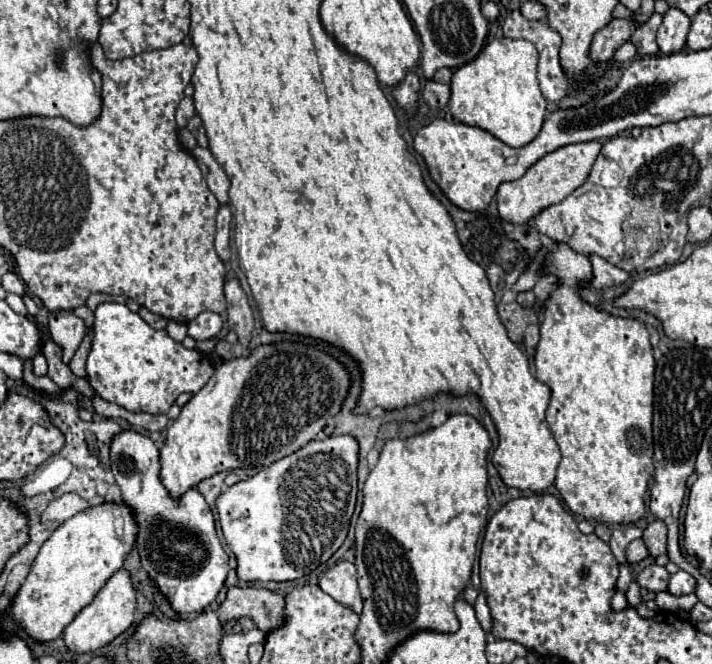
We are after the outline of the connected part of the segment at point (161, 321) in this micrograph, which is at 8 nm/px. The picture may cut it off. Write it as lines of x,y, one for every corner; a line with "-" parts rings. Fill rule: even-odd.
140,307
138,313
140,313
140,317
142,317
150,327
154,327
154,329
164,329
166,323
168,323
168,319
164,319
162,315
156,315
156,313
148,311
146,307

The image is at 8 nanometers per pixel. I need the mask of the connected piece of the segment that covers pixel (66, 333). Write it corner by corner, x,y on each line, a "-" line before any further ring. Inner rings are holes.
56,311
50,315
50,335
62,347
62,361
70,363
86,335
86,325
72,311

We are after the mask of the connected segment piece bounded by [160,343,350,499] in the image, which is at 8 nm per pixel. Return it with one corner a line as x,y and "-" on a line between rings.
302,343
292,345
260,345
248,357
224,361
216,367
210,381
182,407
178,419
168,427
166,443
160,449
160,479
172,499
178,499
200,481
238,467
258,467
258,441
260,441
260,465
268,467
274,461
298,451
312,441
326,425
328,417
334,417
348,393
350,375
330,355
306,347

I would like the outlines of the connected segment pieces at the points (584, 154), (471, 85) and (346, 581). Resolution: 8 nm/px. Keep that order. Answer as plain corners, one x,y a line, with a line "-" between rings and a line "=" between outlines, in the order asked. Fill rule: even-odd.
600,141
564,145
564,147
548,153
548,155
544,155
542,159
538,159
524,173
524,177
520,177
516,181
502,183
498,187
498,193
496,193
500,217
508,219
508,223
528,223
540,211
548,209
554,203
560,203
562,199
566,199
576,187
580,187
584,183
584,179
588,177
590,167
594,165
600,149
602,149
=
494,39
480,55
454,71
450,111
456,121
480,127
510,147
528,145
542,129
546,117
546,99
536,79
538,51
530,41
=
338,561
320,577
320,589
338,603
350,605
356,613
362,611
362,599
356,583
356,567
350,561

